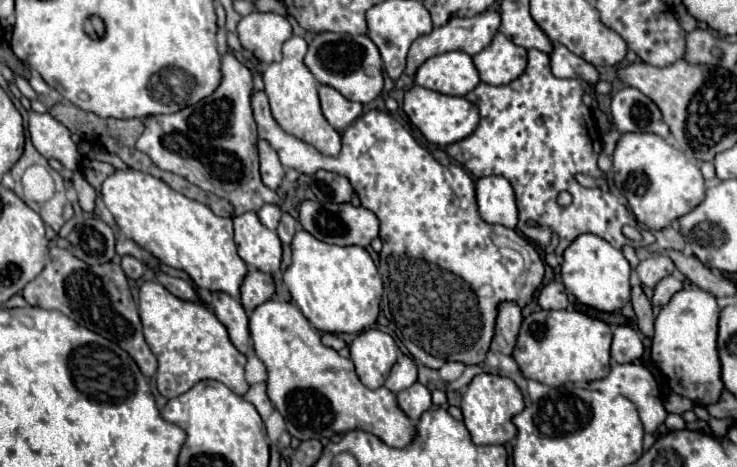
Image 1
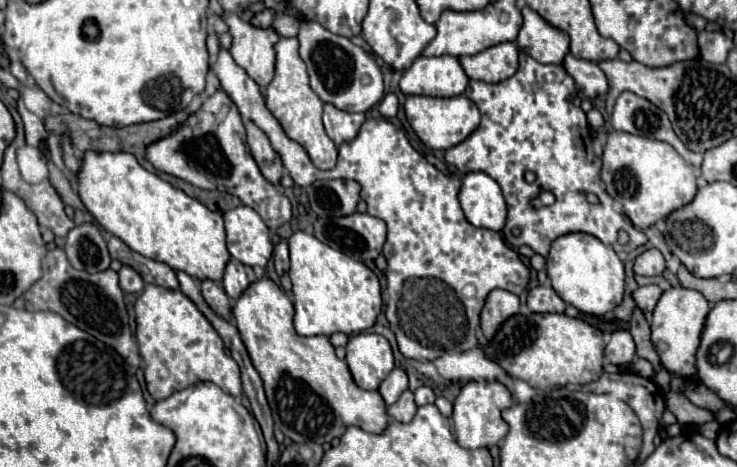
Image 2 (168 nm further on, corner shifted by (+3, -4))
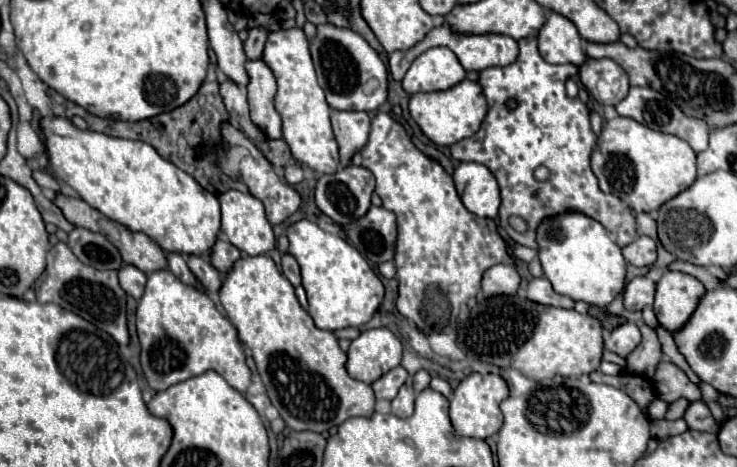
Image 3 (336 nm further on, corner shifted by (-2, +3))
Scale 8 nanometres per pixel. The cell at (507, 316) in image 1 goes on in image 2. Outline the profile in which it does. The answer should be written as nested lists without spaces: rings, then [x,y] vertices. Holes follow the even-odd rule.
[[[500,288],[492,290],[486,296],[486,302],[480,312],[480,324],[482,324],[484,336],[490,340],[500,328],[500,324],[518,312],[518,306],[520,306],[520,300],[516,294],[500,290]]]

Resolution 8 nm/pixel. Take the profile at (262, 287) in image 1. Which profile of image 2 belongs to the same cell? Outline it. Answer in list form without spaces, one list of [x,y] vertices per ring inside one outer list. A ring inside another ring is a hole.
[[[228,260],[226,268],[224,268],[224,276],[222,276],[222,286],[232,300],[236,300],[246,290],[246,286],[252,284],[254,280],[256,280],[256,276],[250,266],[246,266],[238,260]]]

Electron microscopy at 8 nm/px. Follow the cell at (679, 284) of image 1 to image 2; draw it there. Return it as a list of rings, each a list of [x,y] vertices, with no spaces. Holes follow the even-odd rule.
[[[648,284],[648,286],[640,286],[638,290],[634,290],[632,292],[632,298],[634,298],[634,304],[640,310],[652,312],[654,306],[656,306],[656,302],[658,302],[658,298],[660,298],[660,294],[662,294],[662,288],[660,286]]]

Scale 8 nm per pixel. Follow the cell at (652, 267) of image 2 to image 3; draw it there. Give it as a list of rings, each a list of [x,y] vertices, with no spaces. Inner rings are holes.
[[[637,237],[623,249],[623,257],[635,267],[651,267],[657,261],[657,245],[651,237]]]

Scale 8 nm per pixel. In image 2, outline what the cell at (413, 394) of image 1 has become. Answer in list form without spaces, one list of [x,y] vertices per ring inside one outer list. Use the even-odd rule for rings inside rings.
[[[410,390],[402,392],[402,396],[398,398],[396,404],[392,404],[386,412],[390,418],[394,418],[396,422],[410,422],[414,418],[414,412],[416,412],[416,404],[414,404],[414,394]]]

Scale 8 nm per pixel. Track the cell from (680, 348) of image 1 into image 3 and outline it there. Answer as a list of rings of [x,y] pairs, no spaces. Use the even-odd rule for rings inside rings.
[[[667,271],[657,281],[655,293],[655,315],[659,325],[675,333],[683,329],[695,313],[699,299],[705,295],[705,287],[691,275]]]

